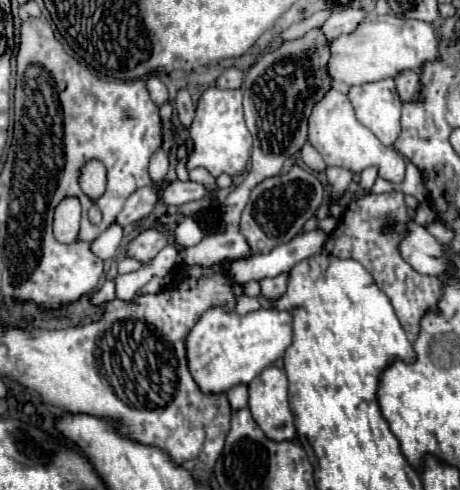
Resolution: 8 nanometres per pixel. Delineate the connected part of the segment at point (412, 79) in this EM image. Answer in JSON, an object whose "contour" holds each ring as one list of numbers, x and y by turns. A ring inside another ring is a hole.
{"contour":[[406,71,406,75,398,75,396,87,400,93,400,99,406,103,418,103,424,99,422,95,422,85,420,85,420,73,416,71]]}

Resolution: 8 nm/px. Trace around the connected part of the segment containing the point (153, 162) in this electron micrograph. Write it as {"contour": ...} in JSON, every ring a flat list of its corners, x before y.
{"contour":[[158,149,150,159,150,177,162,181,166,177,166,173,168,173,168,165,170,165,168,155,162,149]]}

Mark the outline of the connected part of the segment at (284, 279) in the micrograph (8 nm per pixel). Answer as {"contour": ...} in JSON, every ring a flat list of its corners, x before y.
{"contour":[[282,273,282,275,272,277,272,279,262,279,260,281,262,297,268,297,268,299,282,297,284,291,286,291,286,283,288,283,288,273]]}

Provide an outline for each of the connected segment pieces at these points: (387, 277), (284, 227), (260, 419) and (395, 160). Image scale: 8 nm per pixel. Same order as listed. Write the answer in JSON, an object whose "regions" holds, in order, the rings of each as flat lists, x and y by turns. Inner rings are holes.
{"regions":[[[388,191,388,193,380,193,380,195,370,193,364,197,358,197,356,201,350,201,344,217,338,221,338,233,358,235,358,237,330,239,330,235,328,235,328,239,324,243,324,251,332,257,360,261,366,267,366,271,372,275,376,285,388,295,404,331,412,337,418,337,420,319,428,311,438,313,442,285,440,285,440,279,420,275,402,259,400,243,406,237,410,221,412,221,412,217,408,215,408,207,404,203,402,191]],[[292,165,288,175,276,175,258,183,250,201,242,211,240,231,246,235,254,253,270,253,276,245,292,241,298,233,302,233,304,223,316,215,318,207,324,203,324,187,314,171,304,169,300,165]],[[268,367,250,385,248,407,254,421,268,439,286,441,296,435,294,417,288,407,288,379,278,367]],[[330,89,330,95,326,95,326,99,322,99,322,103,318,103,318,107,314,107,314,115,310,115,308,141,330,167,344,167,352,173,360,173,368,167,376,167,378,177,392,181,392,183,404,181,406,157,400,155,394,147,382,145,376,139,376,135,356,119,350,99,342,93,338,93,336,89]]]}

